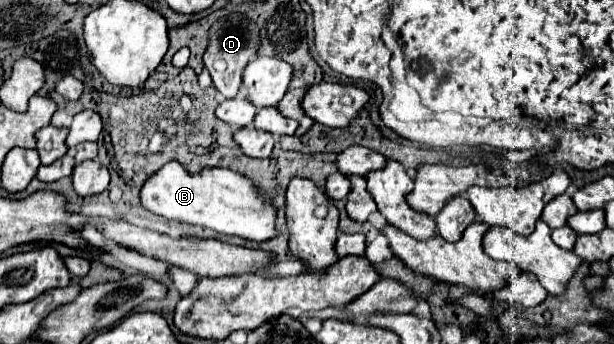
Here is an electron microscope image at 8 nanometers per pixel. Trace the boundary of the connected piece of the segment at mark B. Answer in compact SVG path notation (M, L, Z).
M167 162L145 182L141 202L145 210L165 216L167 220L205 226L221 234L233 234L253 242L265 242L277 236L277 206L261 194L253 180L227 168L209 168L203 170L203 174L189 174L179 162Z

